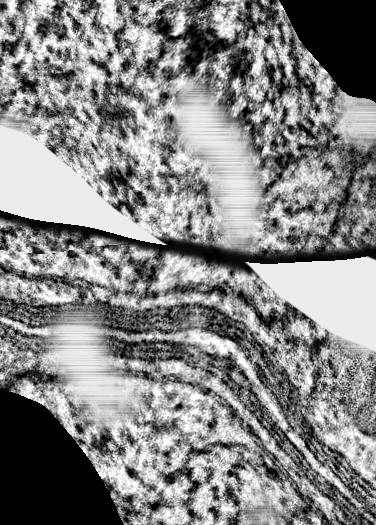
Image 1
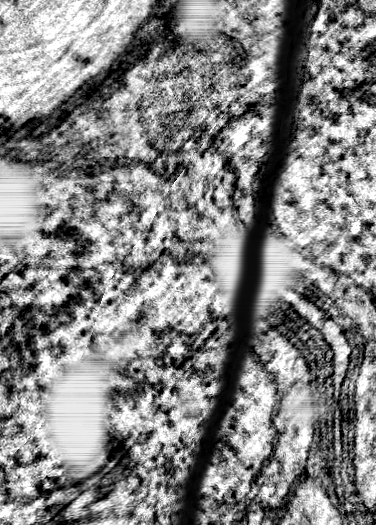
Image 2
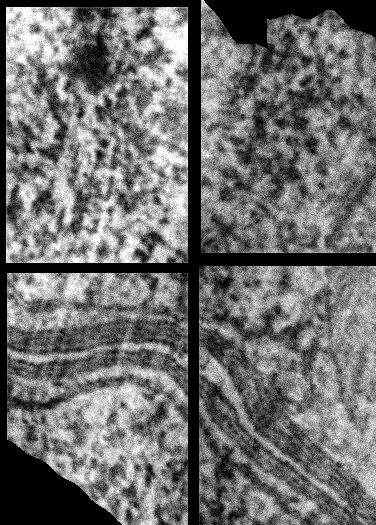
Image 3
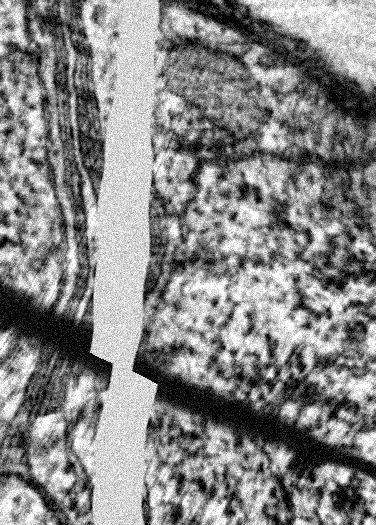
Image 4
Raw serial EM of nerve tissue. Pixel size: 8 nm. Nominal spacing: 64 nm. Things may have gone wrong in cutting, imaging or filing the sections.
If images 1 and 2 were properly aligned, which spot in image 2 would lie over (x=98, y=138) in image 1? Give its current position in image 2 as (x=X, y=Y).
(x=165, y=386)

